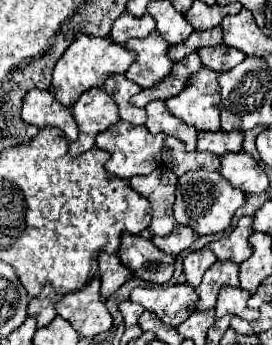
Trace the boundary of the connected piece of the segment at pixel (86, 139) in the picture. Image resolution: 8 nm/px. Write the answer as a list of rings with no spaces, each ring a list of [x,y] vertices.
[[[102,88],[86,90],[72,106],[72,114],[80,130],[78,140],[72,142],[68,150],[72,156],[80,156],[86,150],[94,148],[96,134],[120,120],[116,102]]]

